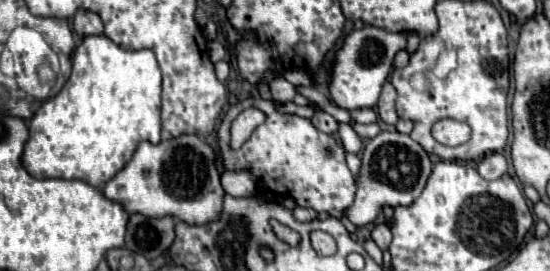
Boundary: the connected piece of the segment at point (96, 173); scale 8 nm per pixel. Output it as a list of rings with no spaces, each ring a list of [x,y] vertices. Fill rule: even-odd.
[[[87,35],[73,53],[73,69],[63,89],[47,99],[29,121],[29,141],[23,151],[25,169],[37,177],[79,179],[103,187],[133,157],[141,141],[159,143],[161,135],[161,71],[151,49],[125,51],[107,35]]]

